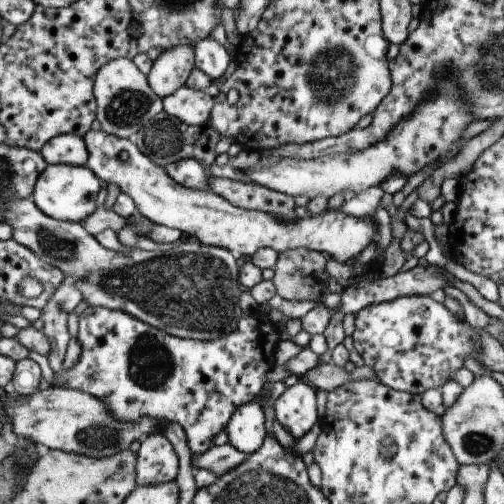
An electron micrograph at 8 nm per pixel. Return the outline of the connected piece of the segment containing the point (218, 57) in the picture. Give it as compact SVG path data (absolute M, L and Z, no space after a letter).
M207 36L207 38L193 44L192 49L194 66L210 79L218 79L225 72L225 68L230 62L230 54L216 40Z

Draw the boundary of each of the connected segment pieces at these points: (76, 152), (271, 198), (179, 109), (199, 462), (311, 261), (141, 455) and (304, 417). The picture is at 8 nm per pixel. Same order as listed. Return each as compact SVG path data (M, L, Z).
M60 134L49 139L38 152L46 164L70 164L83 166L88 152L82 137L72 134Z
M207 173L207 176L208 190L224 198L233 206L245 210L265 211L279 220L297 220L292 196L259 185L243 184L240 181L213 177L210 173Z
M183 85L162 99L162 110L186 125L201 126L208 120L213 101L213 92L191 90Z
M229 444L212 445L200 457L191 457L191 466L194 472L205 468L220 476L226 471L237 468L247 457L248 455L239 452Z
M303 247L278 253L276 263L272 268L274 275L271 279L277 296L285 300L323 302L324 295L332 289L326 272L328 260L329 258L319 251Z
M149 434L140 441L134 476L137 485L152 487L175 480L177 457L163 434Z
M302 379L279 391L272 404L274 419L294 438L303 436L318 420L315 390Z

